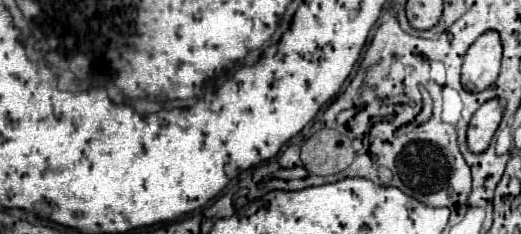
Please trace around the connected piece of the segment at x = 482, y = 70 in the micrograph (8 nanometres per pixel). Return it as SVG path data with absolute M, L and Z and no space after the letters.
M495 31L481 35L467 51L461 69L461 85L465 91L479 93L493 85L501 65L501 39Z

